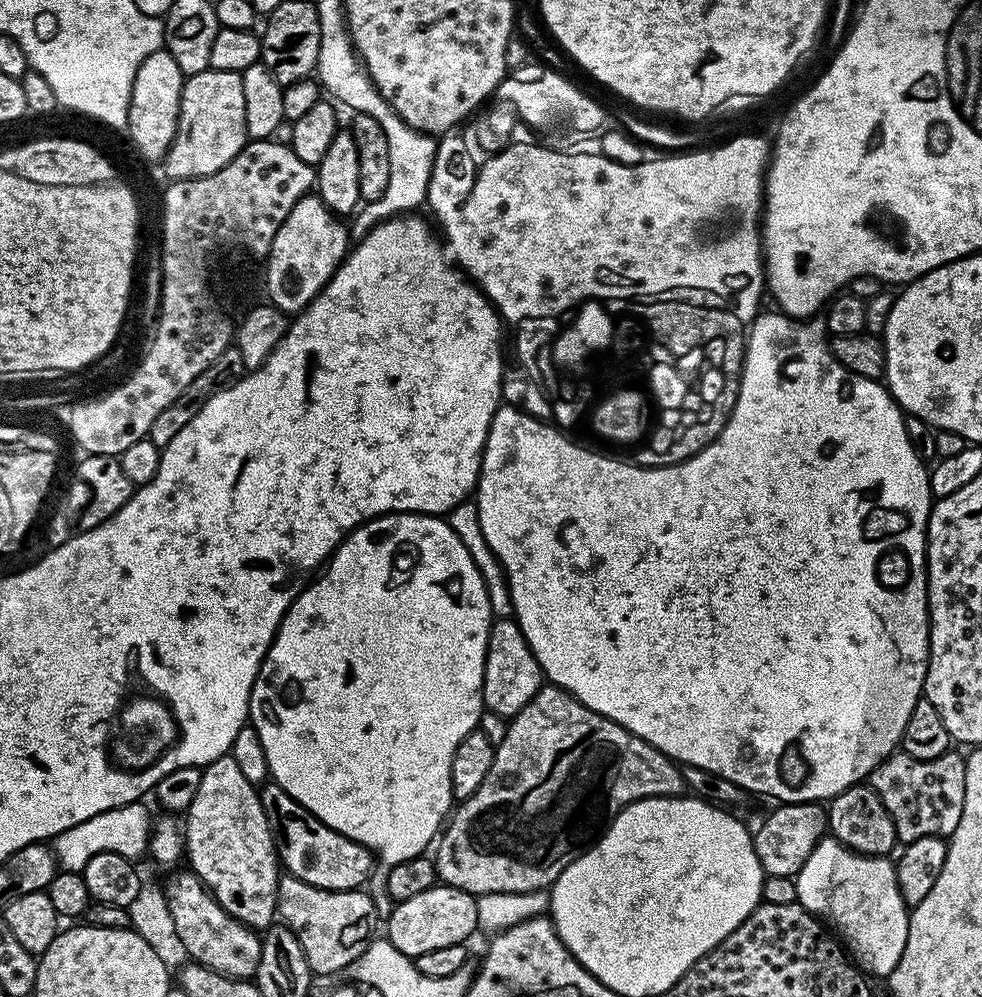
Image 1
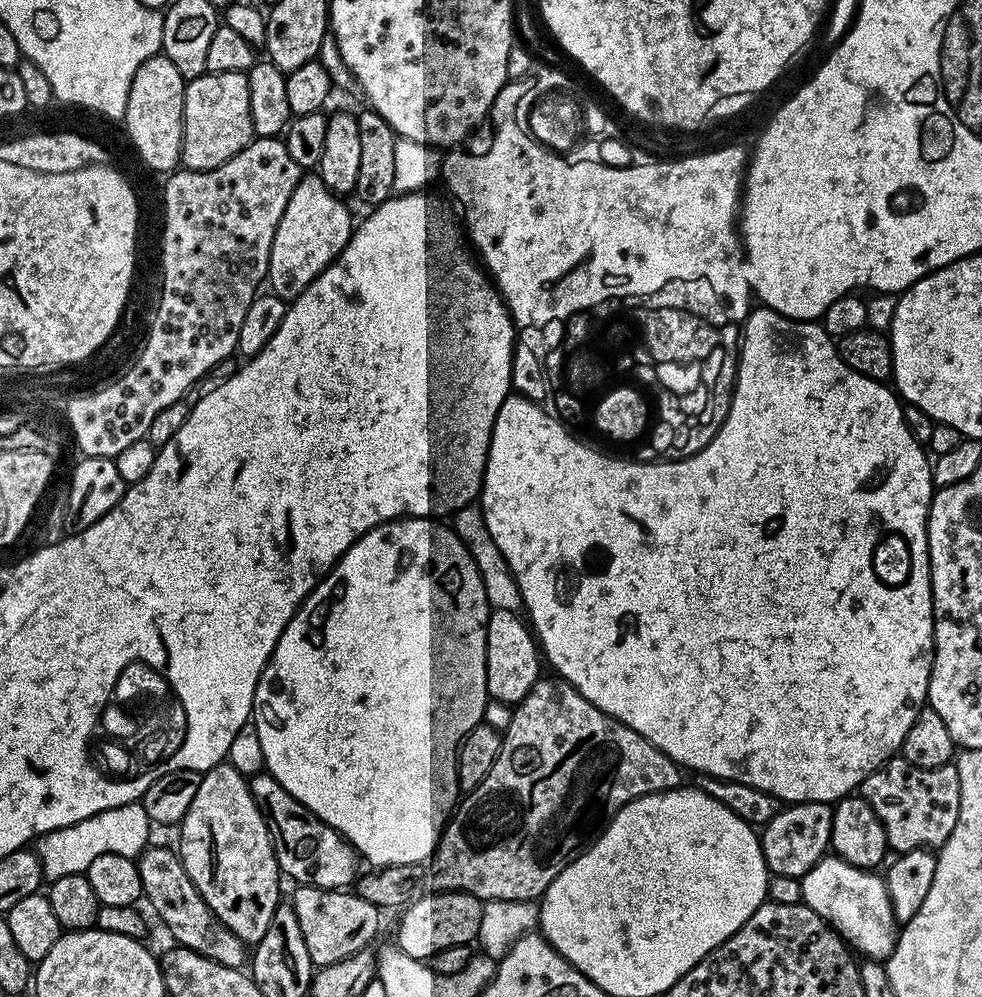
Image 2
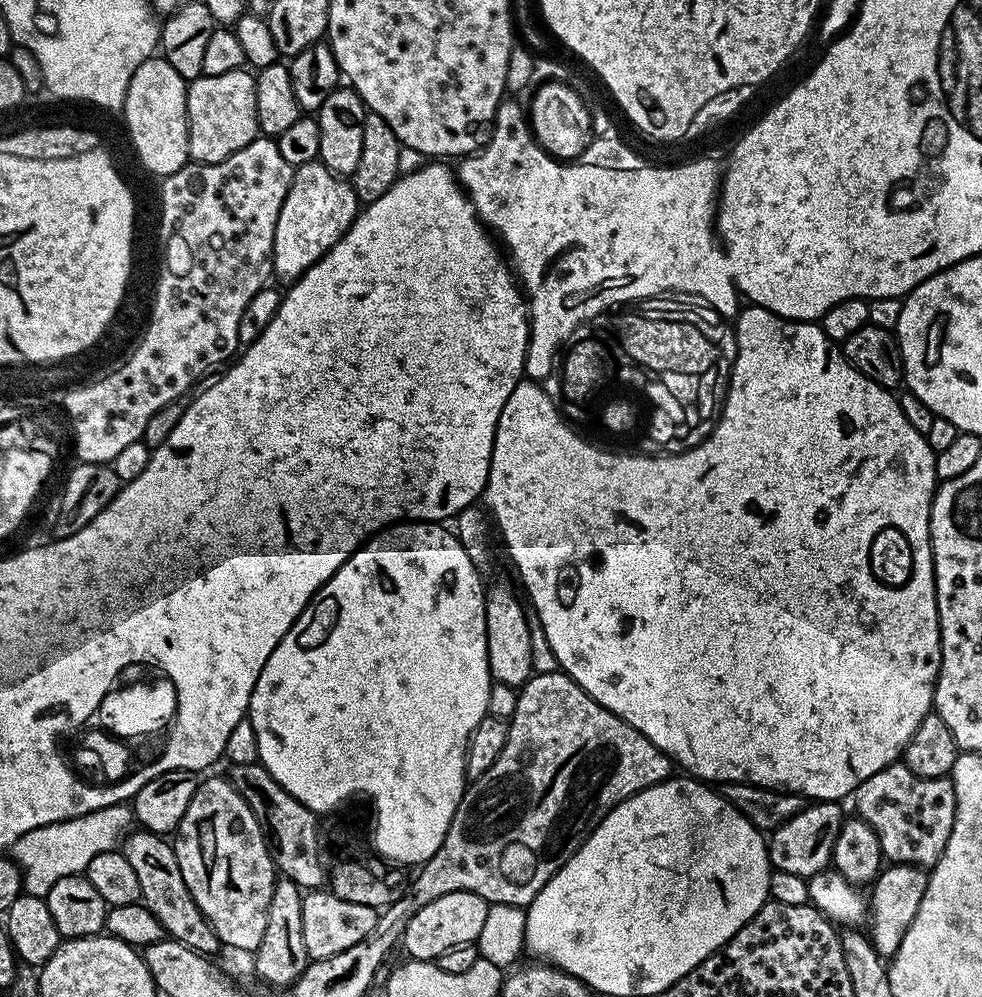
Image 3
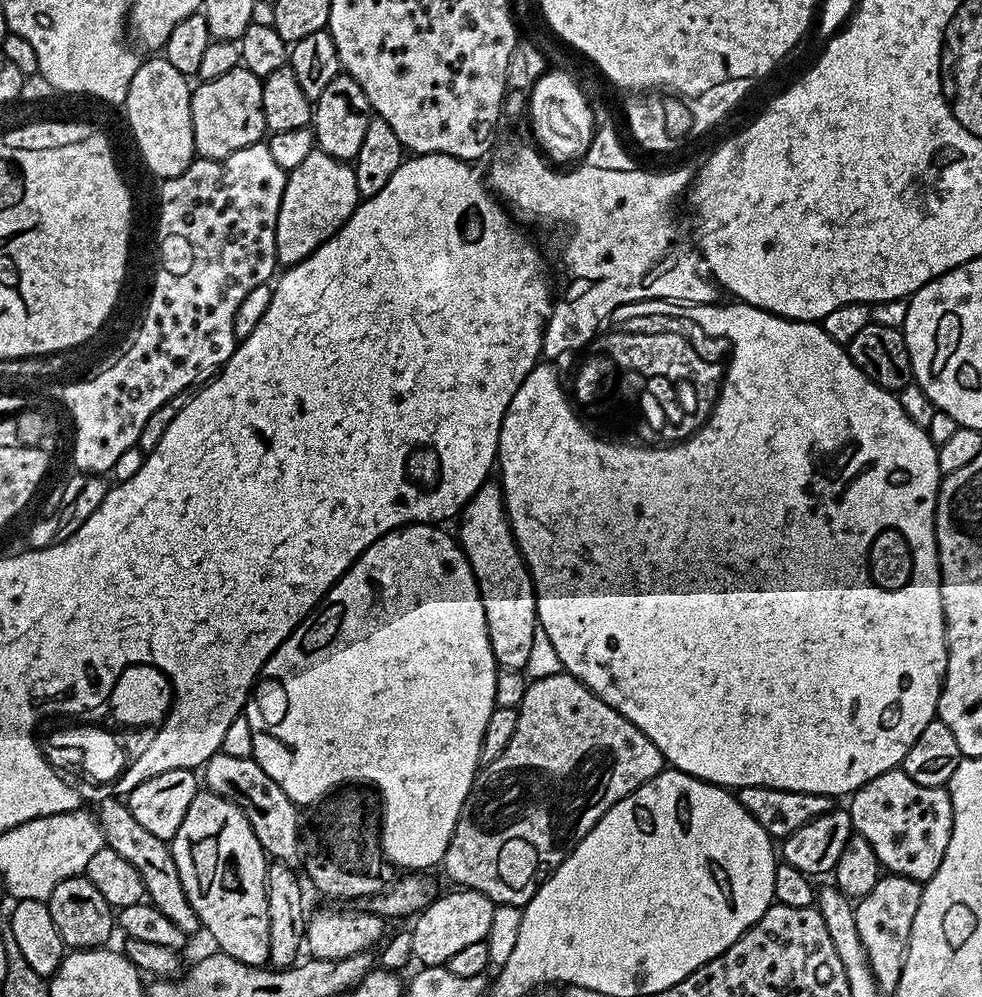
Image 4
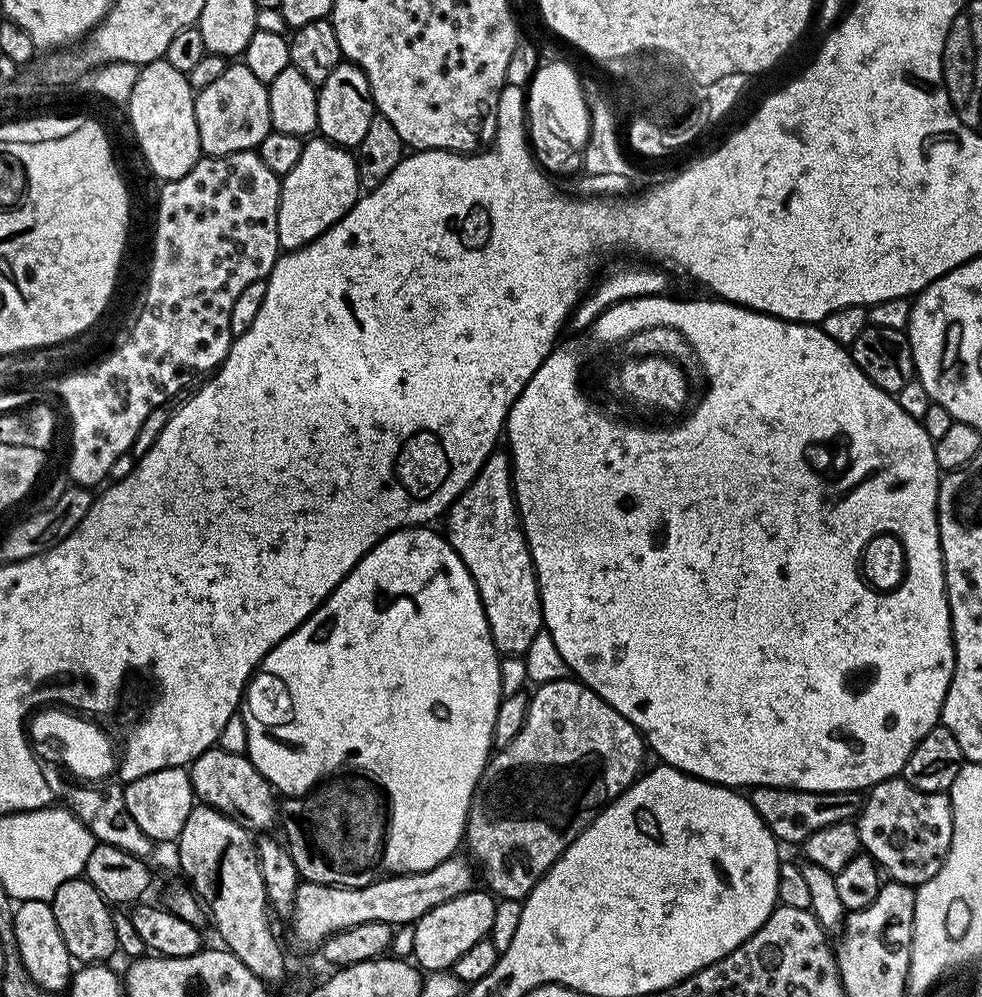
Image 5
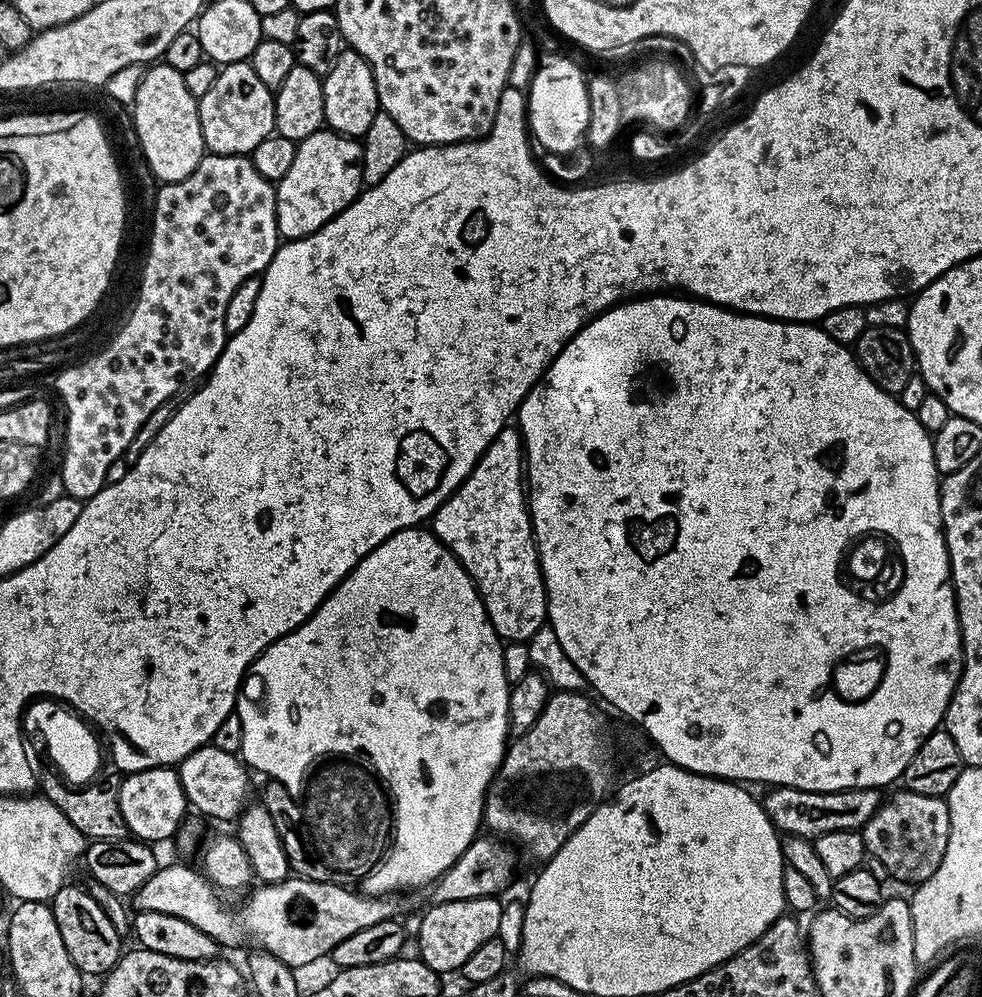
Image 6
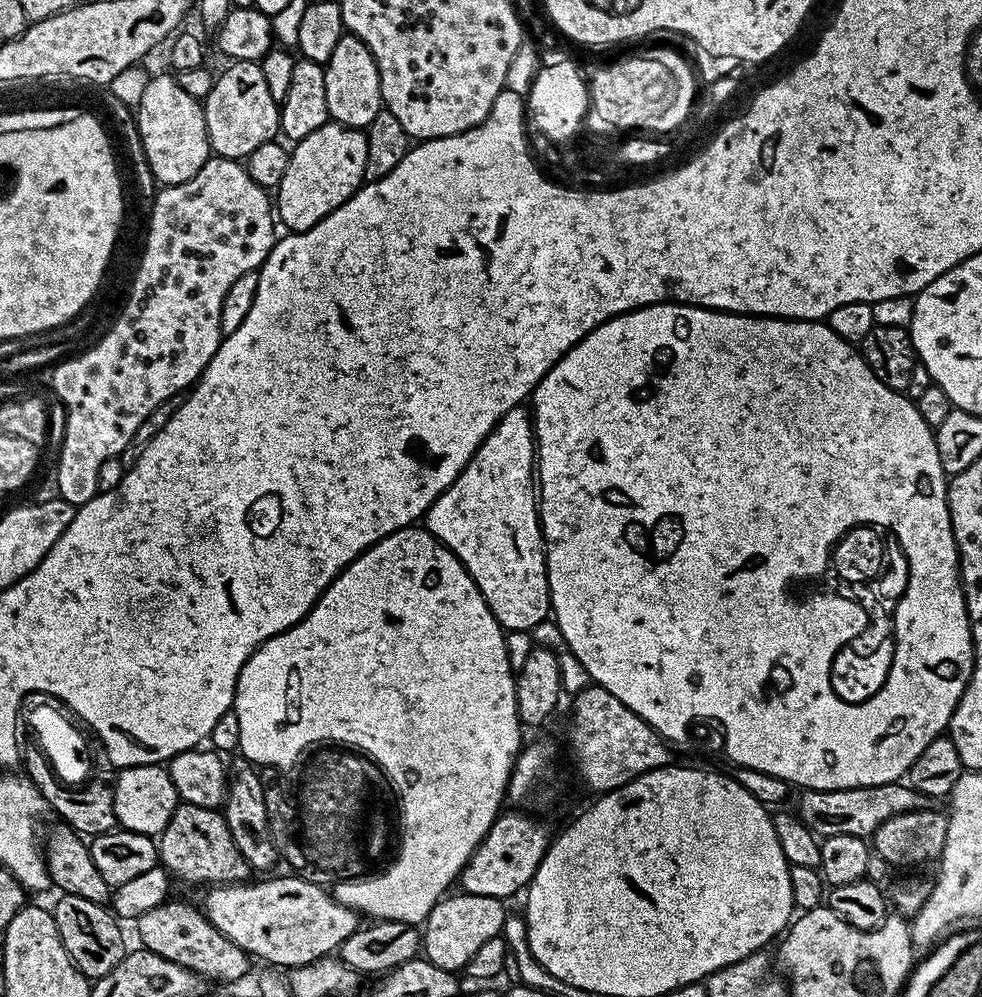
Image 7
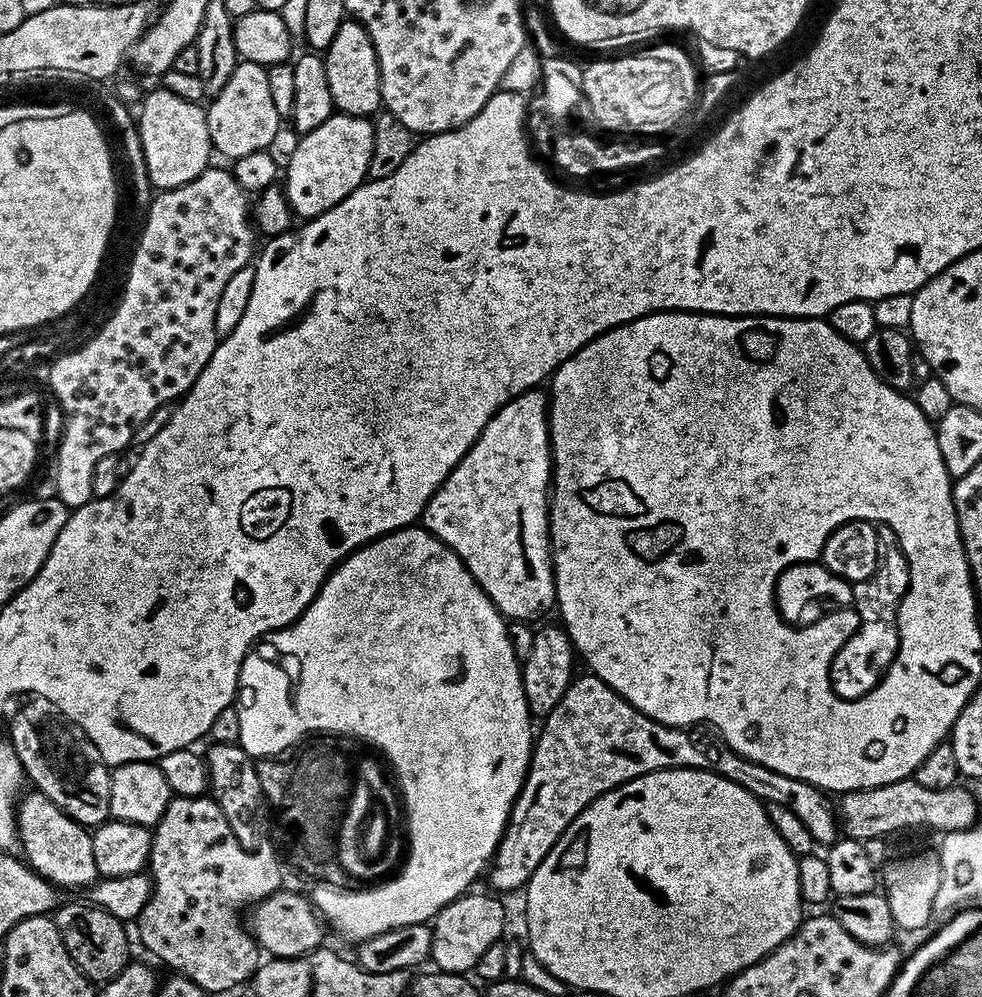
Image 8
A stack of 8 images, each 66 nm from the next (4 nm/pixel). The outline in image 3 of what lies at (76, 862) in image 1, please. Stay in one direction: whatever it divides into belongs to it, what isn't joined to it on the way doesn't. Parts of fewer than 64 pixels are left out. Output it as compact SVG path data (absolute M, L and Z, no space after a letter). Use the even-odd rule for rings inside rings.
M122 803L99 808L96 812L73 820L38 826L22 834L22 838L12 844L10 856L20 868L23 891L27 895L44 898L47 897L50 886L54 886L54 882L59 882L67 876L87 873L90 862L94 862L98 854L113 851L128 835L133 824L133 809L127 803Z

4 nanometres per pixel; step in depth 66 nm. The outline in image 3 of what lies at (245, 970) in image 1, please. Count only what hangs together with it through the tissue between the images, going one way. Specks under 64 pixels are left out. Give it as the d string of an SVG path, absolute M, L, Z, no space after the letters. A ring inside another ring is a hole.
M147 830L136 831L129 831L124 837L122 851L130 866L134 866L138 874L140 900L144 907L150 914L154 914L156 921L163 926L171 939L190 946L195 952L213 954L212 952L221 951L219 937L213 932L202 910L195 904L190 890L187 889L186 881L182 878L173 845L163 835Z

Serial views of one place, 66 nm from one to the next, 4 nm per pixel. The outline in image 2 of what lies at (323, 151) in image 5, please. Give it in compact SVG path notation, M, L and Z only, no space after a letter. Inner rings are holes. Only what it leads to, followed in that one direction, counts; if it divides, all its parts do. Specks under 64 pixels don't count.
M318 174L301 175L298 186L294 186L294 194L290 194L290 202L286 202L286 214L282 214L282 222L278 222L278 230L274 234L274 246L270 250L270 262L268 263L268 278L266 281L271 295L282 298L285 302L296 299L326 266L330 266L338 258L338 254L348 244L354 231L354 219L348 213L348 208L343 204L341 197L332 192L322 182Z

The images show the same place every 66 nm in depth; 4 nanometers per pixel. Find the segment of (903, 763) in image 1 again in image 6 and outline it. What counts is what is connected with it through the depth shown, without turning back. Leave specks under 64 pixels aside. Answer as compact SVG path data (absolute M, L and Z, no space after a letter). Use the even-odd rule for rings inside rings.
M899 790L885 799L863 828L868 856L876 859L896 880L905 880L909 886L928 880L942 866L946 842L950 842L950 810L943 796L914 794Z

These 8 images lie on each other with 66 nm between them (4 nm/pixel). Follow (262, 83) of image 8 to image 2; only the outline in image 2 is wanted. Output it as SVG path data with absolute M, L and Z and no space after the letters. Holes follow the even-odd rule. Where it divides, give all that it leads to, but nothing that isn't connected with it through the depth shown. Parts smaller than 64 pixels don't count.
M208 72L187 81L184 86L184 133L180 147L180 164L194 170L222 166L234 154L252 143L250 122L250 86L242 72Z

